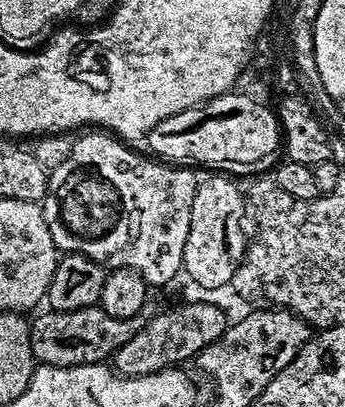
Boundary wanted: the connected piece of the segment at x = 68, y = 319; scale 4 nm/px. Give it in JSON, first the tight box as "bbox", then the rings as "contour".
{"bbox":[29,304,146,369],"contour":[[[100,304],[79,307],[79,311],[44,311],[29,321],[29,338],[34,362],[51,365],[55,369],[76,365],[99,365],[108,362],[135,331],[146,323],[144,316],[115,319],[103,311]]]}

